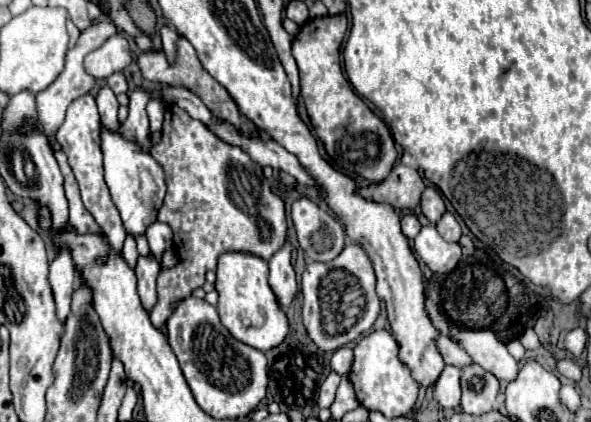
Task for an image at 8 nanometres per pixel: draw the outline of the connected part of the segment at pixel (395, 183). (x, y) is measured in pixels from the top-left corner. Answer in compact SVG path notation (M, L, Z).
M402 163L394 165L390 175L382 179L380 183L370 185L358 185L356 193L364 199L376 201L376 203L388 203L394 209L416 209L420 205L422 191L426 189L420 173L412 167L406 167Z

